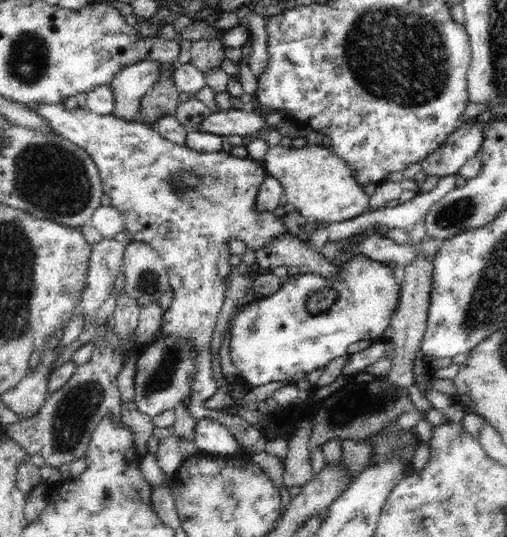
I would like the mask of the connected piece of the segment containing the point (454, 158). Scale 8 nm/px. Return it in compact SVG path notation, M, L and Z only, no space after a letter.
M477 117L460 122L440 148L429 153L429 156L420 162L421 170L426 176L439 178L448 174L458 174L459 168L467 160L479 156L489 122L491 119L483 122Z

